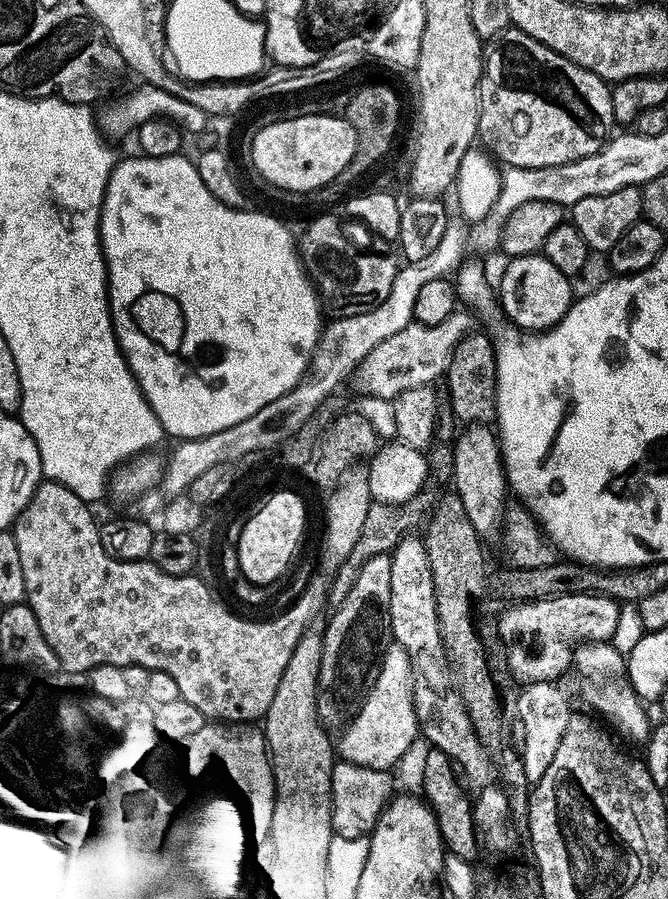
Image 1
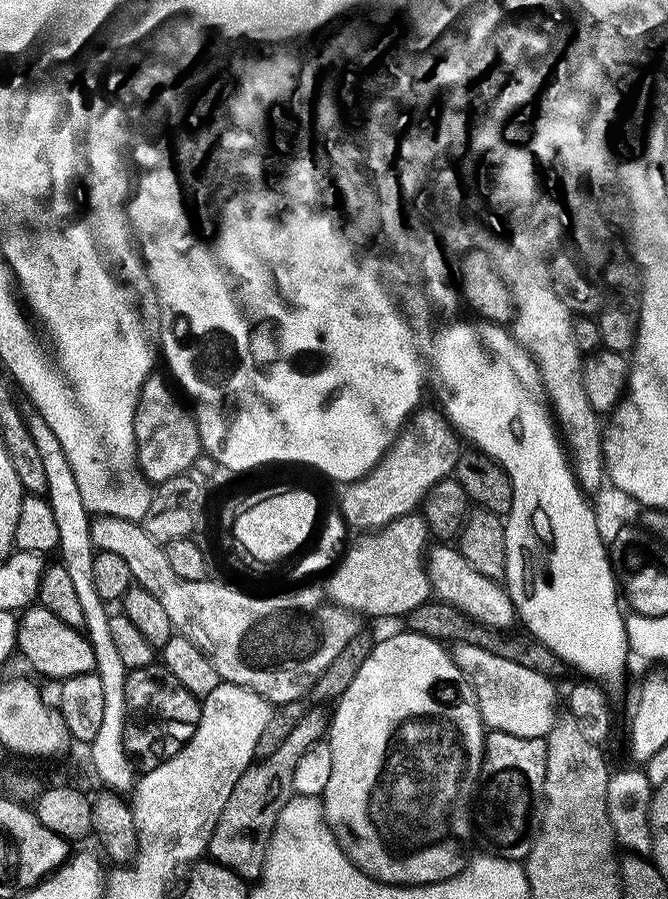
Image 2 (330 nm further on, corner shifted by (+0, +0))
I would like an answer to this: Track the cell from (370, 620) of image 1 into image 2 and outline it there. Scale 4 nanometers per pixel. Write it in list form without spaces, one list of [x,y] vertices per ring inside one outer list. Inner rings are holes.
[[[309,710],[306,718],[302,718],[302,722],[298,722],[298,726],[294,728],[294,734],[290,734],[290,738],[286,738],[286,742],[278,750],[274,750],[272,756],[263,757],[259,762],[253,763],[246,774],[242,774],[212,839],[210,856],[213,861],[236,872],[245,882],[259,881],[267,864],[272,836],[276,833],[282,812],[297,795],[295,772],[299,763],[329,732],[329,713]]]

